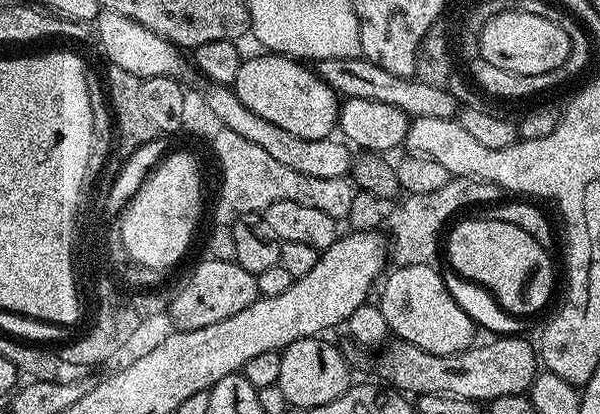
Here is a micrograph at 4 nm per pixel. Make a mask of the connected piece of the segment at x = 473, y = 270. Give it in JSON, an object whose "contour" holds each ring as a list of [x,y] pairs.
{"contour":[[[471,216],[457,222],[453,223],[450,239],[444,242],[444,254],[450,257],[449,269],[485,287],[510,314],[531,316],[549,304],[554,290],[554,266],[547,247],[536,244],[536,240],[516,228],[516,224],[504,224],[504,220]]]}

